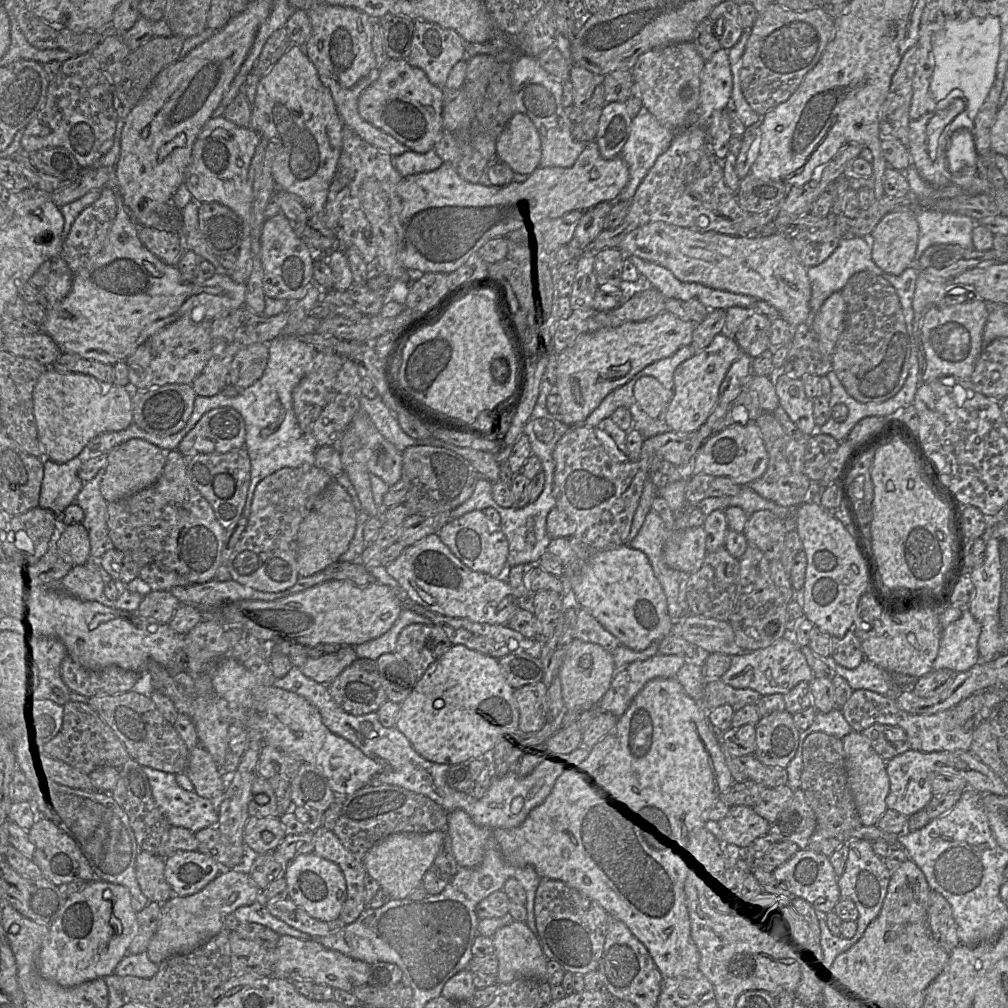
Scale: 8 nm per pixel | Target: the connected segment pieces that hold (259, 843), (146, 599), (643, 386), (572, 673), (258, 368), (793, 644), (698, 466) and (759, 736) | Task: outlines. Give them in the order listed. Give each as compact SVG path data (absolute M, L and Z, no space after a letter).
M250 816L244 828L244 842L255 855L272 852L287 834L279 817Z
M153 591L143 596L136 614L168 624L180 602L169 591Z
M647 375L636 381L634 396L641 410L656 419L663 408L668 407L673 397L673 389L665 389L655 377Z
M574 638L566 651L559 672L565 708L575 709L583 704L598 704L609 690L615 672L611 652L599 644Z
M256 343L240 350L230 365L228 383L239 390L248 388L263 375L268 358L268 344Z
M783 637L768 647L732 656L731 666L721 679L734 688L750 688L765 696L785 695L801 681L811 682L815 677L801 646L793 637Z
M756 421L736 424L711 435L694 457L693 475L707 474L729 477L740 486L748 486L759 479L768 467L768 452Z
M787 710L762 717L756 725L755 756L765 765L786 768L798 750L800 732Z

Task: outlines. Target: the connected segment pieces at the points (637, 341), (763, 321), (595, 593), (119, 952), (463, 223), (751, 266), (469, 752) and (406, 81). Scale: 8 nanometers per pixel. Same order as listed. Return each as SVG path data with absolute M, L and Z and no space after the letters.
M665 310L645 321L626 322L616 328L581 334L558 354L555 391L561 398L561 405L555 418L568 426L583 424L610 392L648 365L690 345L695 326Z
M752 312L733 336L742 351L751 358L770 348L769 337L770 317L759 312Z
M563 537L552 538L547 549L556 555L565 567L565 573L572 580L581 608L597 619L621 645L642 651L655 640L671 634L673 620L669 616L667 597L645 553L624 544L610 550L593 550L586 561L581 561L572 550L569 539Z
M100 879L87 882L82 891L65 900L58 916L49 925L49 932L43 940L39 956L41 976L66 988L114 973L118 963L129 954L129 946L137 930L137 912L131 905L131 894L127 887Z
M596 140L587 143L572 167L538 167L526 181L512 181L505 187L468 182L457 173L454 165L443 162L436 170L403 177L389 196L390 220L397 234L397 257L407 270L447 275L466 264L473 254L493 238L505 237L524 226L555 219L574 210L587 211L602 202L618 201L628 183L629 173L628 164L621 156L603 158Z
M662 221L647 223L625 236L618 248L625 256L638 256L670 270L682 282L698 283L764 301L776 308L780 316L793 328L808 326L811 322L809 301L811 286L807 268L800 262L796 250L785 233L772 235L727 235L714 231L696 231Z
M452 645L417 680L409 696L400 704L394 728L424 759L439 764L459 764L478 759L507 741L521 726L515 689L505 678L499 659L464 645Z
M390 58L380 69L377 79L359 96L361 117L391 135L410 151L426 153L444 131L442 121L443 93L432 84L425 72L411 66L407 59Z

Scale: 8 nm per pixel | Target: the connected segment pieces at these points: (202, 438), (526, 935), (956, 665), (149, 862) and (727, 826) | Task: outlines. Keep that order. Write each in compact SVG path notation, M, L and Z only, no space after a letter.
M218 407L205 413L181 440L177 451L183 456L225 454L245 446L245 422L231 407Z
M510 921L492 936L499 966L497 983L509 983L521 977L546 980L548 958L538 936L525 922Z
M964 608L960 618L943 630L933 669L949 669L959 673L972 668L980 662L980 634L981 625L969 609Z
M145 851L138 854L136 860L137 881L150 902L165 903L174 895L164 872L165 859Z
M746 805L732 806L727 815L715 823L722 841L743 848L747 848L756 838L769 833L770 825L753 807Z

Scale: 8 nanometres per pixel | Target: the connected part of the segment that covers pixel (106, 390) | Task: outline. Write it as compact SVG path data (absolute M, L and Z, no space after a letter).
M52 366L39 377L33 391L34 415L38 437L45 447L45 458L66 463L75 458L95 437L106 432L127 429L133 423L132 392L130 387L101 382L82 373L60 373Z

